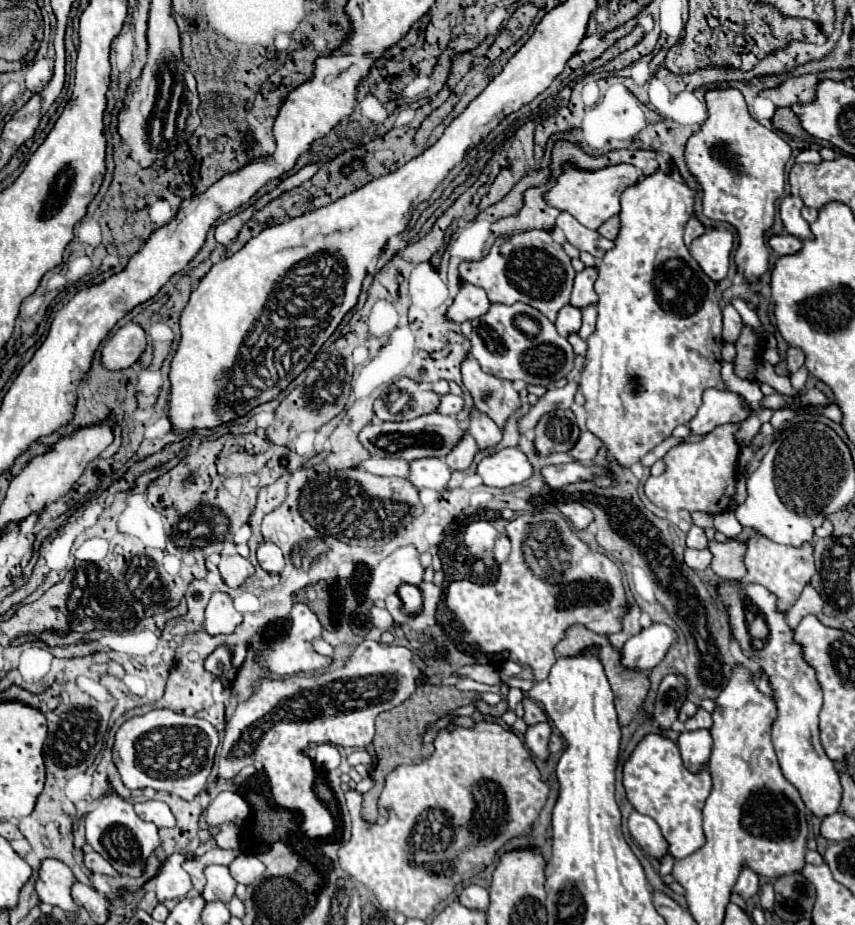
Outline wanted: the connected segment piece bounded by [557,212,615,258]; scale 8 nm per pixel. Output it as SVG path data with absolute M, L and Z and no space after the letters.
M561 212L561 214L559 214L557 226L563 230L565 238L567 238L577 250L589 252L589 254L595 256L595 258L603 258L603 254L615 246L611 240L603 238L599 232L595 232L595 230L591 230L591 228L585 228L583 224L579 224L579 222L577 222L571 214L567 214L567 212Z

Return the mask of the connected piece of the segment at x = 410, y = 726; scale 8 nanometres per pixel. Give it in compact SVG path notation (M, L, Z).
M421 686L419 690L415 690L415 694L407 702L403 702L403 706L397 706L391 712L379 714L377 734L375 734L375 740L373 740L373 746L379 754L379 762L373 770L375 786L363 796L363 818L367 822L375 822L379 818L377 800L379 800L379 794L383 790L385 776L389 772L393 772L397 766L417 762L421 756L427 756L431 752L429 746L421 744L423 742L423 732L421 730L427 730L429 724L441 720L445 714L449 714L457 706L467 706L471 702L473 702L473 692L461 692L455 686Z

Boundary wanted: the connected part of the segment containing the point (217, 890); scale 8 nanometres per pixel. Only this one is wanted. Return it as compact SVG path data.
M213 864L213 866L205 868L205 876L207 876L207 886L203 892L205 902L221 900L221 902L229 904L231 898L235 896L235 886L237 886L233 876L229 874L229 868Z

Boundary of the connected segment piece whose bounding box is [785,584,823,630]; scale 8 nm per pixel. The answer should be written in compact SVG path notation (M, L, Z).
M807 584L805 590L801 592L801 596L797 598L797 602L791 606L791 610L785 616L789 628L795 630L795 626L801 622L801 618L805 618L809 614L819 614L821 608L823 608L821 596L815 592L815 588L811 584Z

